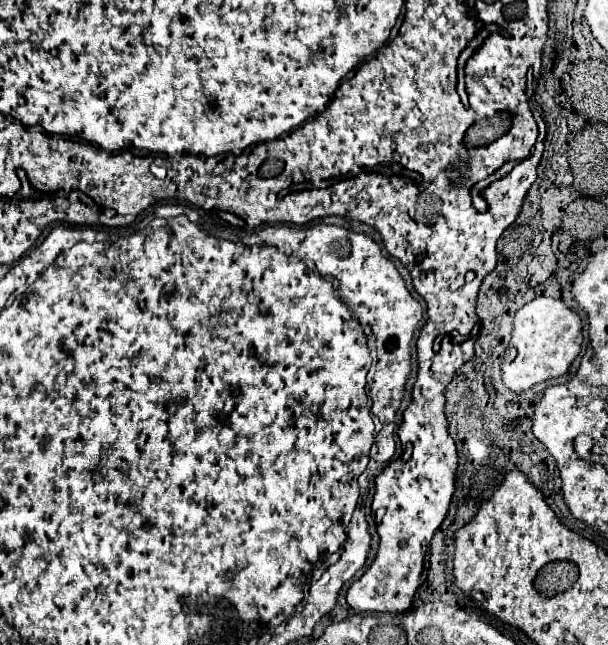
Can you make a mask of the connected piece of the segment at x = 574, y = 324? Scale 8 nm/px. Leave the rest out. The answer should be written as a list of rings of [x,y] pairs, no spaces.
[[[535,297],[531,303],[527,303],[515,313],[513,325],[515,325],[513,339],[505,353],[501,371],[503,383],[515,393],[527,391],[533,385],[543,383],[547,379],[565,375],[569,365],[581,351],[583,343],[581,317],[575,311],[571,311],[561,299]]]

